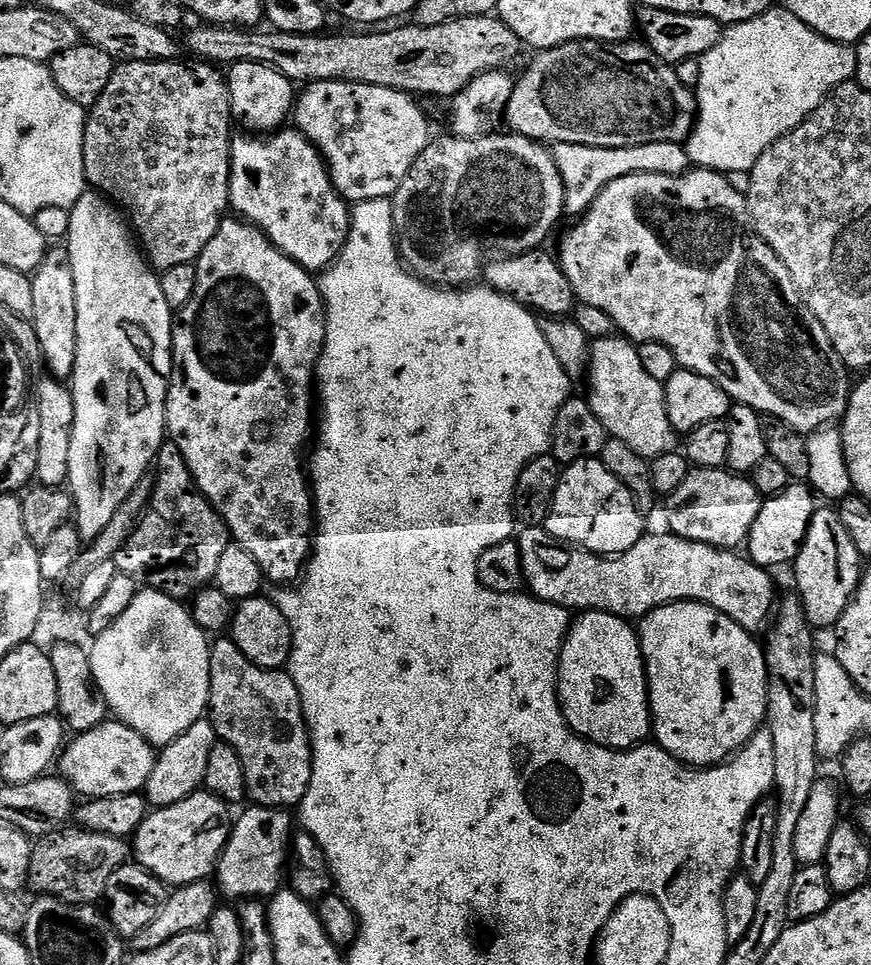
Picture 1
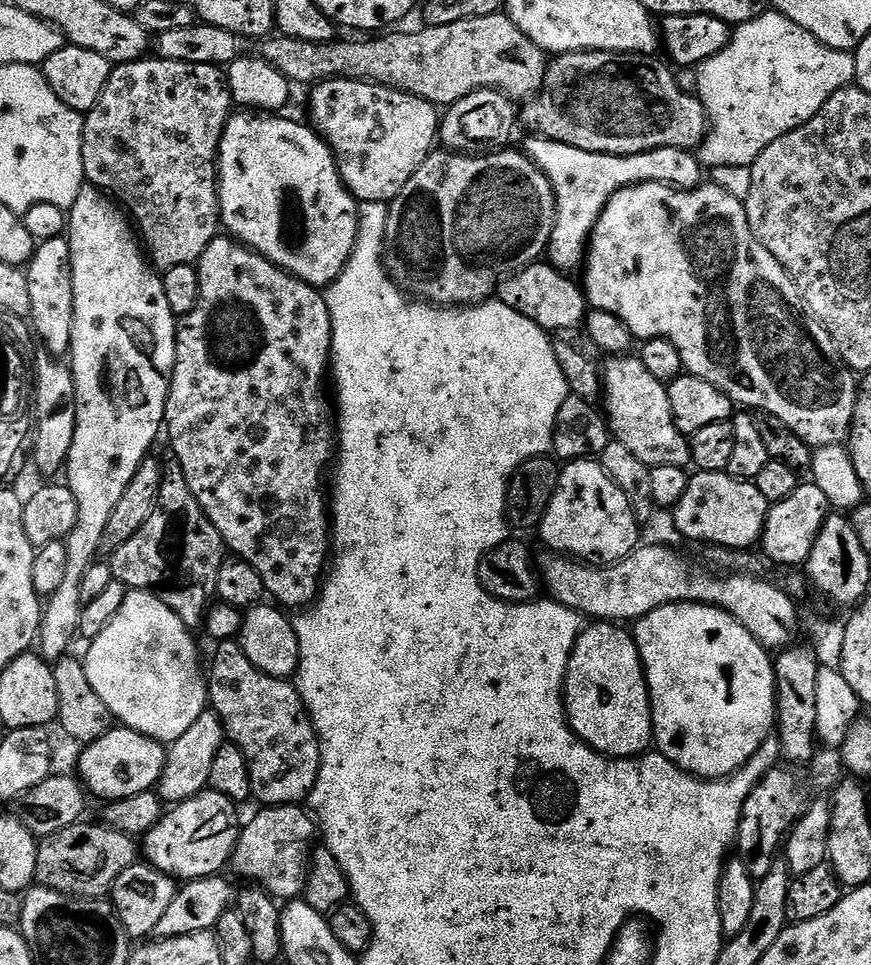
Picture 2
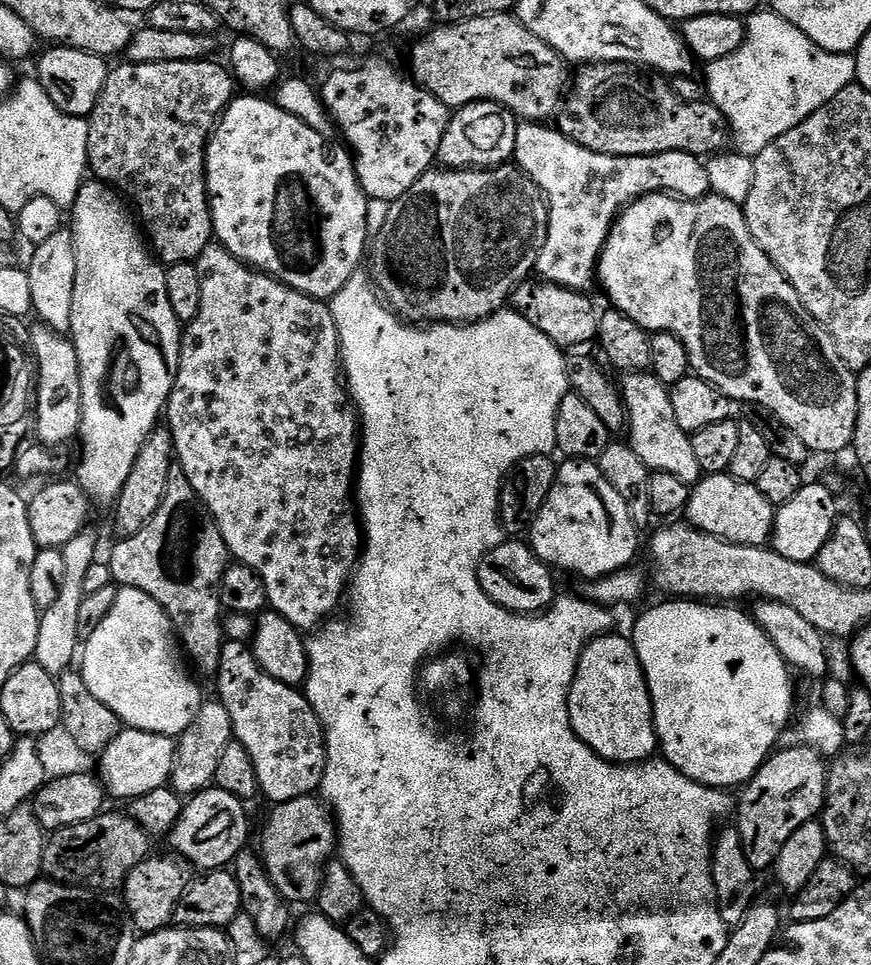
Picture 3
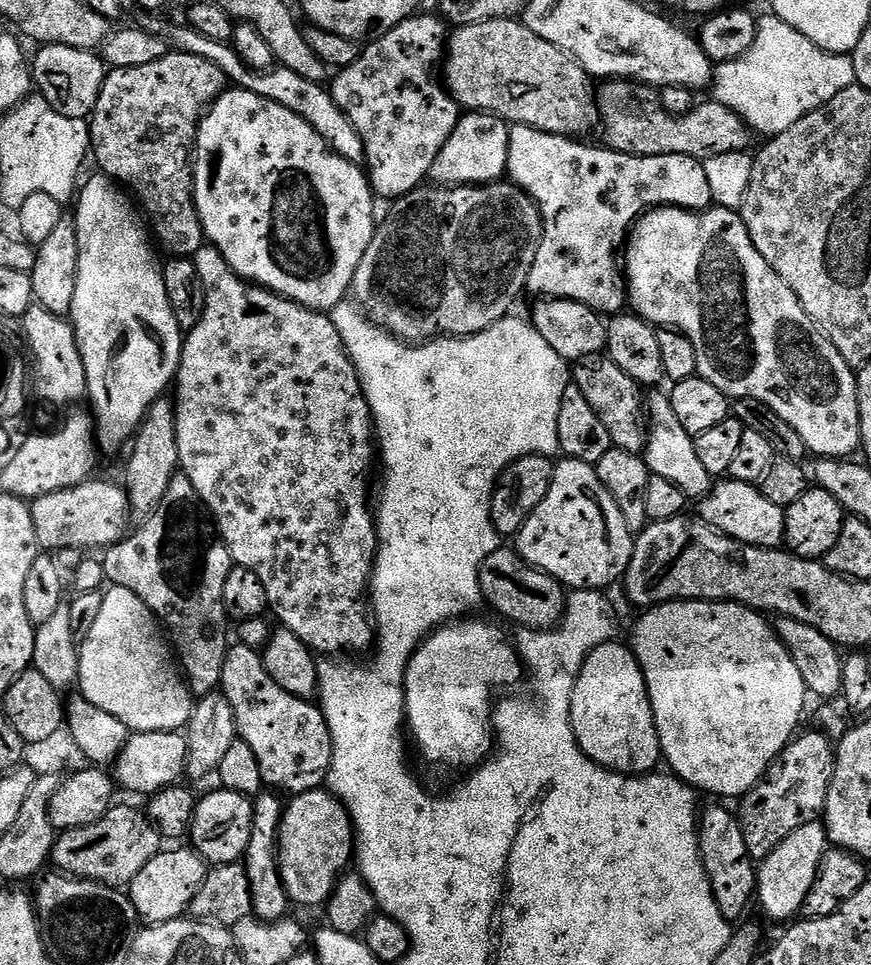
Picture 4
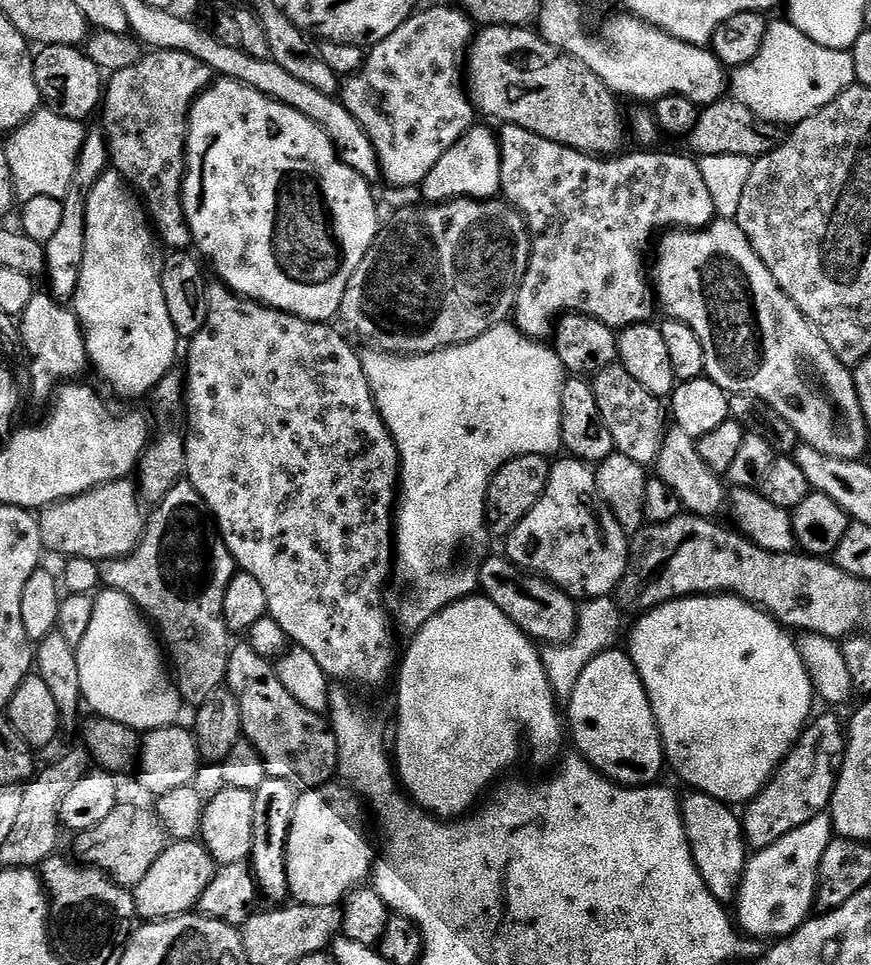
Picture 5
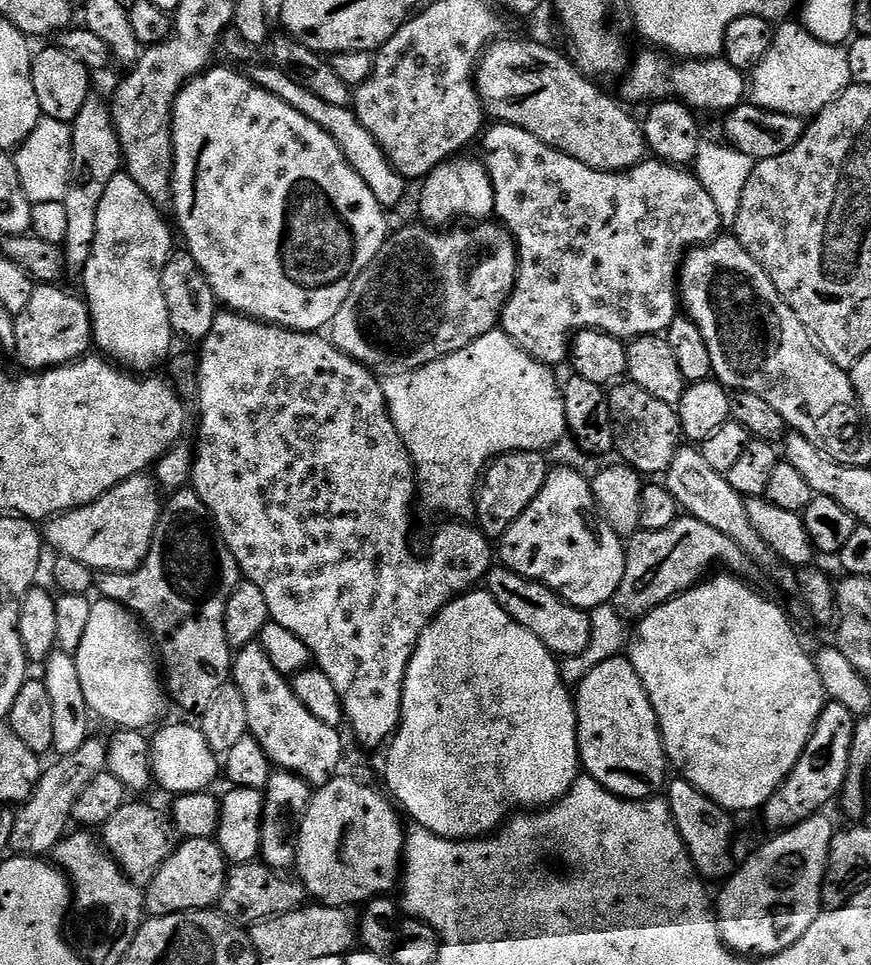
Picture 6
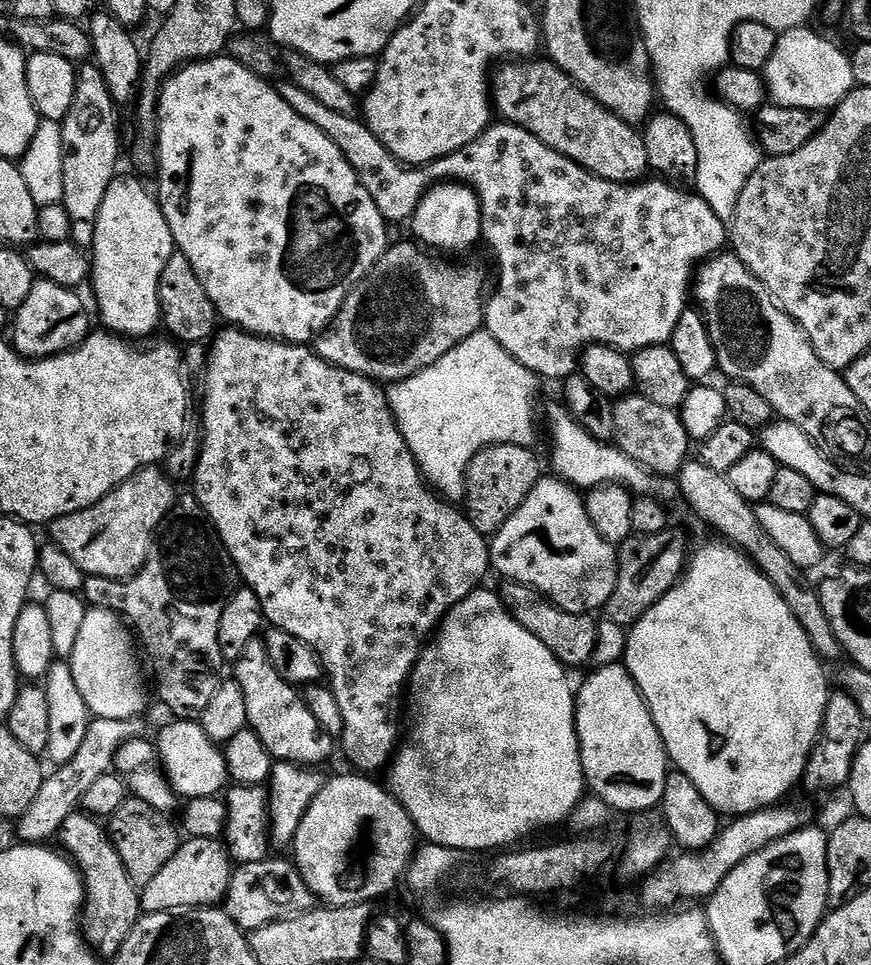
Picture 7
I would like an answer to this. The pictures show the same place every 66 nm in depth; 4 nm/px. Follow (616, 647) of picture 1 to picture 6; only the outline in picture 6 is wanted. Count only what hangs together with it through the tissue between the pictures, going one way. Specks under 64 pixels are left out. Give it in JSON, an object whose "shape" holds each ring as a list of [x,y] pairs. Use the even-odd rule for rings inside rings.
{"shape":[[[621,654],[594,666],[574,692],[576,737],[580,763],[610,794],[623,800],[650,800],[665,787],[668,756],[660,737],[654,706],[627,655]]]}

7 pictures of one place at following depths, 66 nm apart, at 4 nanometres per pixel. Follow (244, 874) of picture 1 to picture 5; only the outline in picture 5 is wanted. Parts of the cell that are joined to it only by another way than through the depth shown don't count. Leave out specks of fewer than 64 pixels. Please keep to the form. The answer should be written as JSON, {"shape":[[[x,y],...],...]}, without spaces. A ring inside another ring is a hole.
{"shape":[[[339,783],[301,791],[298,806],[294,806],[294,822],[286,846],[286,878],[290,882],[289,897],[295,903],[343,905],[353,888],[367,885],[373,875],[378,852],[372,849],[367,826],[360,824],[361,797]]]}

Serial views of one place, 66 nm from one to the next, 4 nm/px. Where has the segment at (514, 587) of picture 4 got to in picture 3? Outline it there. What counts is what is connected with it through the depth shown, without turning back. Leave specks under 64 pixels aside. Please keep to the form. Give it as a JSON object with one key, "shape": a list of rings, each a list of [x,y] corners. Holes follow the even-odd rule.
{"shape":[[[505,538],[482,557],[478,566],[478,582],[482,590],[495,604],[511,612],[531,614],[552,607],[558,595],[552,576],[553,569],[543,564],[532,553],[531,544],[520,538]]]}

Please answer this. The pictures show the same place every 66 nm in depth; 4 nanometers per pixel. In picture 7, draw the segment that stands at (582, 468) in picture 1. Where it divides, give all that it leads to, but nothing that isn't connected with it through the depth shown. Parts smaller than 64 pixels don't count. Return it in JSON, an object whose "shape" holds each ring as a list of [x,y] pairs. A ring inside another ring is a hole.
{"shape":[[[555,474],[541,475],[538,486],[526,494],[526,502],[518,506],[514,514],[498,530],[490,540],[490,564],[504,575],[505,581],[514,584],[528,584],[534,591],[547,596],[553,604],[557,604],[567,612],[596,614],[608,603],[610,594],[614,594],[614,586],[618,582],[617,549],[598,530],[594,530],[594,522],[590,522],[590,514],[586,514],[584,496],[573,488],[567,480],[561,480]]]}

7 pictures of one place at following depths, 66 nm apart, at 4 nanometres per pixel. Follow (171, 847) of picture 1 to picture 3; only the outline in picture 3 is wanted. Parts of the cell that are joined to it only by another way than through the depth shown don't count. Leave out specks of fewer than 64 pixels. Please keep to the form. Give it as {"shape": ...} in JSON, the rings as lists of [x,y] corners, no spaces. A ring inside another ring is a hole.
{"shape":[[[209,786],[185,803],[182,814],[170,835],[170,842],[181,861],[193,864],[196,870],[224,870],[248,841],[248,812],[245,801],[226,794],[226,790]]]}

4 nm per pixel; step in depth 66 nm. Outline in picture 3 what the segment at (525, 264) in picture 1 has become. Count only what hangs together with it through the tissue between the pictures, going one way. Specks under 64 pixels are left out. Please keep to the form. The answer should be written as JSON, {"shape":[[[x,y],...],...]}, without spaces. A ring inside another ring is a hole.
{"shape":[[[529,278],[513,290],[510,308],[511,311],[522,314],[522,318],[526,318],[530,326],[538,326],[538,330],[542,330],[546,338],[566,350],[570,346],[590,344],[596,340],[600,318],[598,308],[588,298],[585,293],[575,292],[572,288],[563,288],[539,278]]]}

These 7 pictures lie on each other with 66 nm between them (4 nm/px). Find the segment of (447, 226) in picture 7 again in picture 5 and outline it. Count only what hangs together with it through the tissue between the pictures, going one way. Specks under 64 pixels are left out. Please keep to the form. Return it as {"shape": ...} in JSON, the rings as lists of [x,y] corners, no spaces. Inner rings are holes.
{"shape":[[[473,126],[469,132],[462,134],[438,162],[434,162],[434,170],[426,174],[426,178],[418,185],[418,192],[425,196],[428,204],[445,204],[448,200],[491,200],[500,190],[500,138],[495,131]]]}

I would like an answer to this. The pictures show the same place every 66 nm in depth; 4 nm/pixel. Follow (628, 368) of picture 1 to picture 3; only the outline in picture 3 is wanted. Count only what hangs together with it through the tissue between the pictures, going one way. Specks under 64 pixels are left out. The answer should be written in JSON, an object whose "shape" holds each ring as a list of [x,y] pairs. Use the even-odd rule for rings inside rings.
{"shape":[[[651,371],[629,372],[619,385],[620,396],[624,400],[626,440],[632,445],[634,454],[638,454],[651,471],[669,472],[678,478],[678,482],[686,482],[690,486],[697,484],[702,473],[698,461],[694,459],[691,435],[678,426],[669,385],[658,382]]]}

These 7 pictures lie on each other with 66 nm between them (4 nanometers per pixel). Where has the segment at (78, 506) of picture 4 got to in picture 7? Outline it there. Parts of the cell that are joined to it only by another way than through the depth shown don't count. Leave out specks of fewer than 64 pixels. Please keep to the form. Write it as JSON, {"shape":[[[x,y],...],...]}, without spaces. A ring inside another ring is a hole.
{"shape":[[[163,467],[142,468],[94,507],[52,521],[51,539],[59,548],[66,550],[70,558],[74,558],[85,576],[127,581],[148,560],[156,527],[164,521],[178,499],[176,488]]]}

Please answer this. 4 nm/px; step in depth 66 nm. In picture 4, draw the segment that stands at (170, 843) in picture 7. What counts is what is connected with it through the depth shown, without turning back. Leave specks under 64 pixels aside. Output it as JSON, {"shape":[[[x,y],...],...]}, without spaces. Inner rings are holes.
{"shape":[[[117,803],[98,822],[59,833],[52,843],[50,864],[57,873],[78,880],[92,880],[107,888],[127,889],[142,866],[162,850],[162,837],[143,811]]]}

